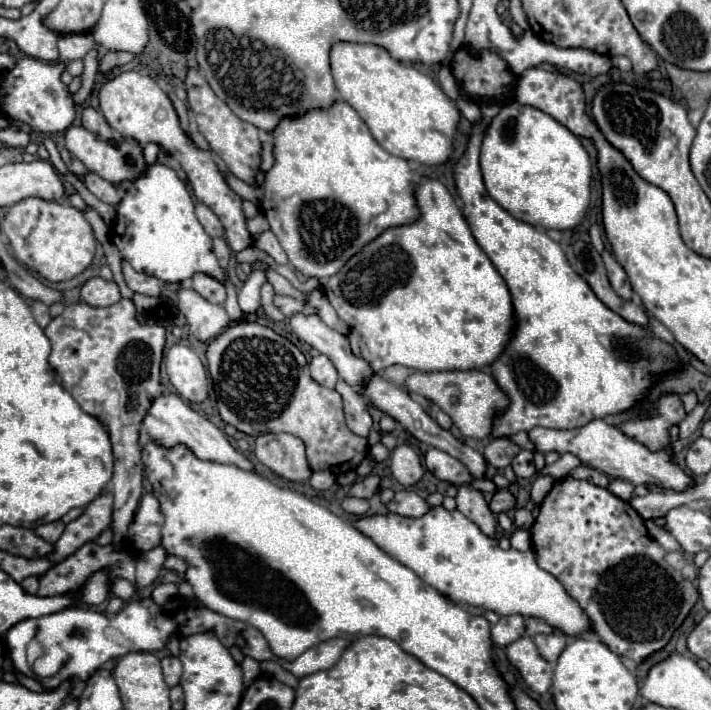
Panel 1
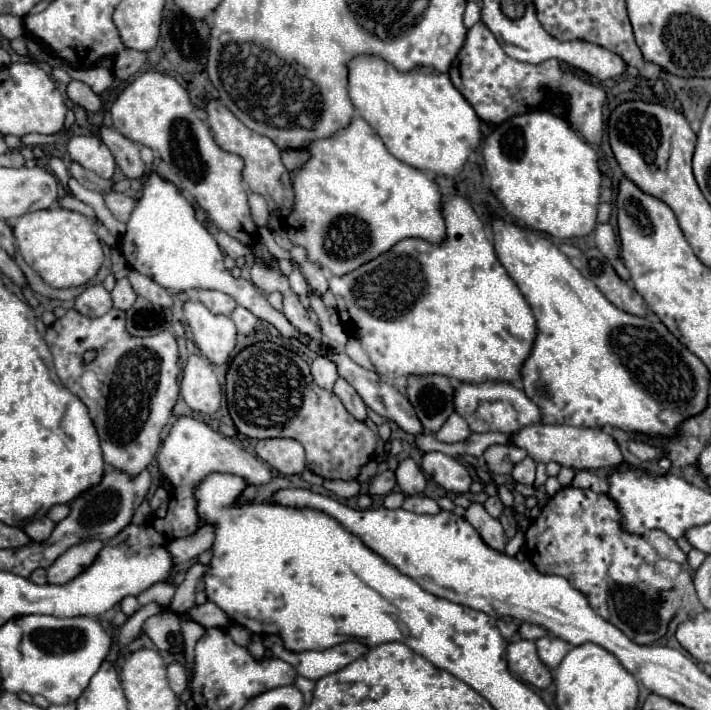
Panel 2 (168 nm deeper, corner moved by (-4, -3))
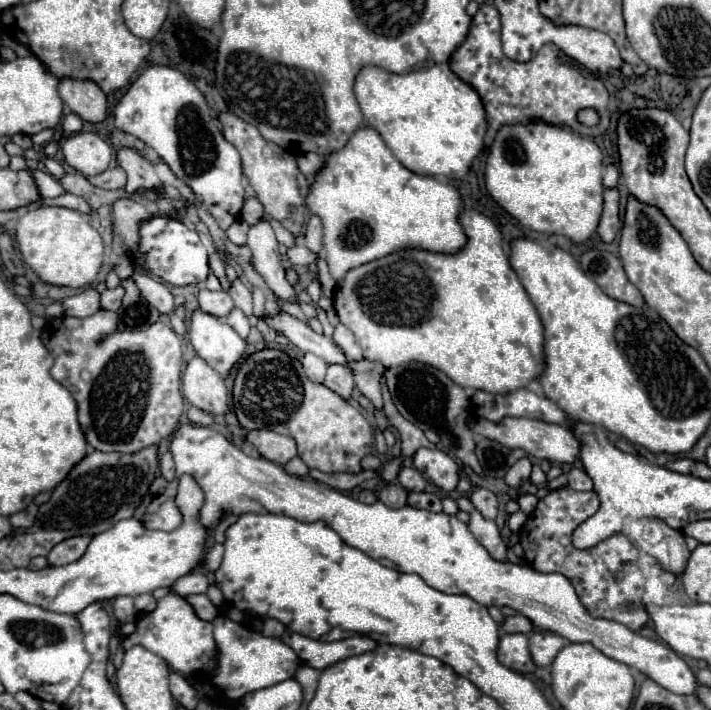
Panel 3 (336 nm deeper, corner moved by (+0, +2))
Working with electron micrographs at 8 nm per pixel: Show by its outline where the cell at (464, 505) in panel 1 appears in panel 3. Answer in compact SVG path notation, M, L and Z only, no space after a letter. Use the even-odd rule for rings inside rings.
M472 510L468 528L476 536L476 540L492 554L492 558L496 558L500 562L506 560L506 544L502 542L494 520L486 520L478 510Z

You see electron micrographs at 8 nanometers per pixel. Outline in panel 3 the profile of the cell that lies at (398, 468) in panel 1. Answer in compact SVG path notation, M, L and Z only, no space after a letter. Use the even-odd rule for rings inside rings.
M402 468L400 474L398 474L398 482L406 488L406 490L416 490L416 492L422 492L424 486L426 486L426 480L424 476L416 470L416 468Z

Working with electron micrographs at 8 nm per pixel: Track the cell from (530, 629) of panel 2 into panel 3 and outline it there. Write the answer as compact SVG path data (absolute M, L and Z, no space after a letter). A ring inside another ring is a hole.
M514 614L514 616L510 616L510 618L504 620L502 630L504 630L504 632L522 632L522 634L530 634L530 632L534 630L534 626L532 626L532 622L530 622L526 616Z

